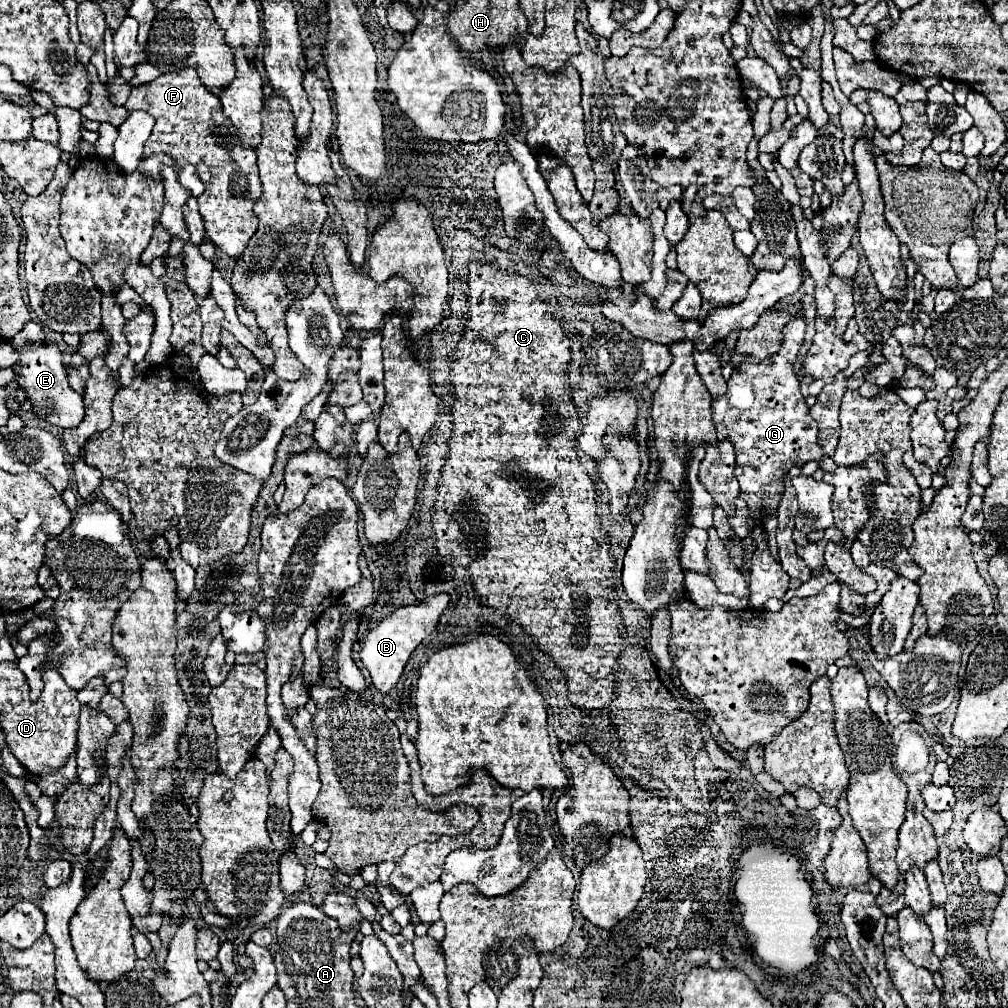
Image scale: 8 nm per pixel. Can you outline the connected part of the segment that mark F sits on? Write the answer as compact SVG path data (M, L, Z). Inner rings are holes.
M188 67L178 73L160 75L152 83L134 87L126 101L126 109L142 109L156 119L154 131L144 147L144 157L168 153L178 163L178 167L186 167L188 163L208 165L212 177L208 183L204 183L204 193L196 197L206 235L226 255L240 257L258 229L258 219L252 207L262 195L262 183L258 179L254 149L248 149L240 143L232 121L222 113L220 99L212 95L200 83L196 71Z

